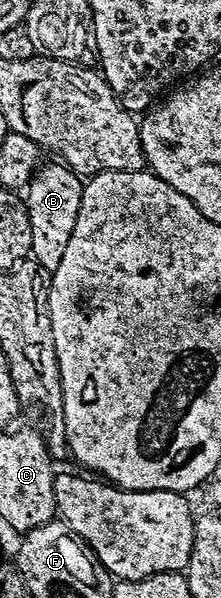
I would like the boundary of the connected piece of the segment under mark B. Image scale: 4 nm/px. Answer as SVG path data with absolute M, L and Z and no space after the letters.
M53 160L50 166L42 165L34 173L24 191L25 207L31 216L31 258L44 270L51 272L59 268L59 260L63 260L67 240L71 240L71 231L75 228L75 216L79 216L82 185L82 175Z

